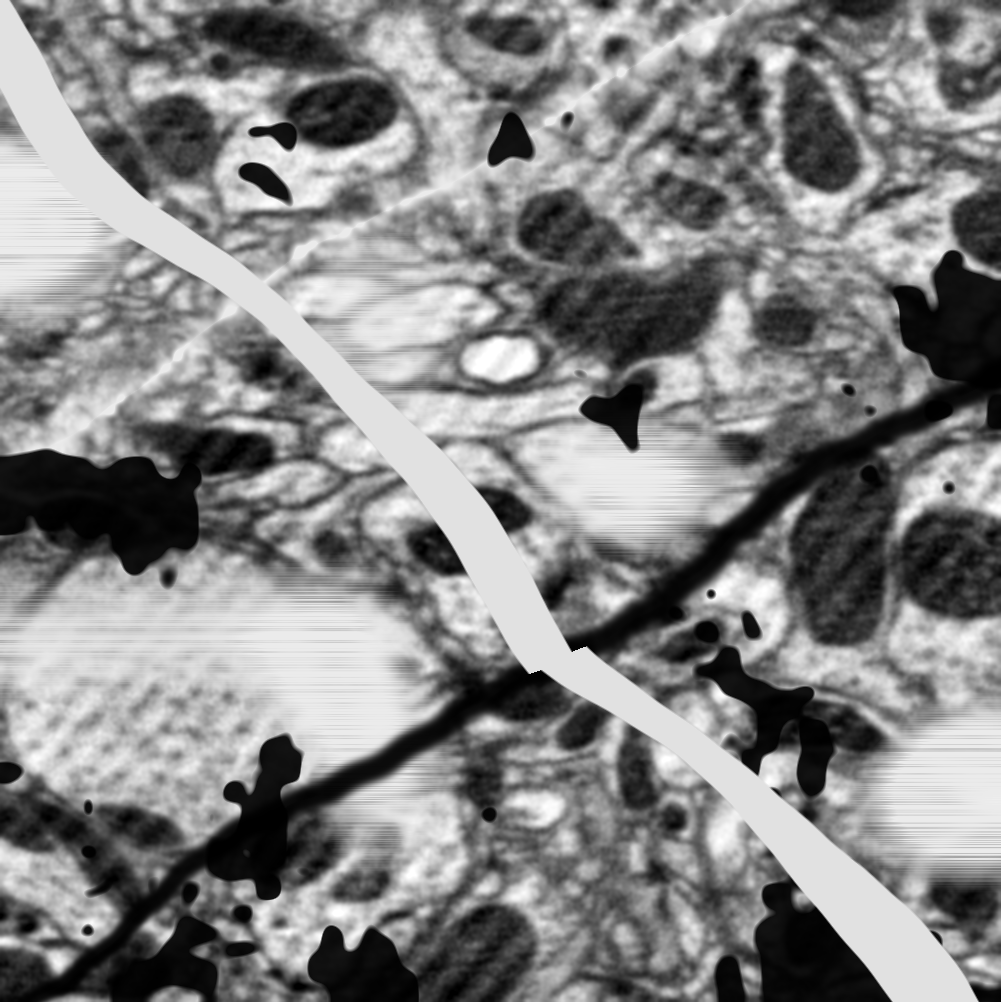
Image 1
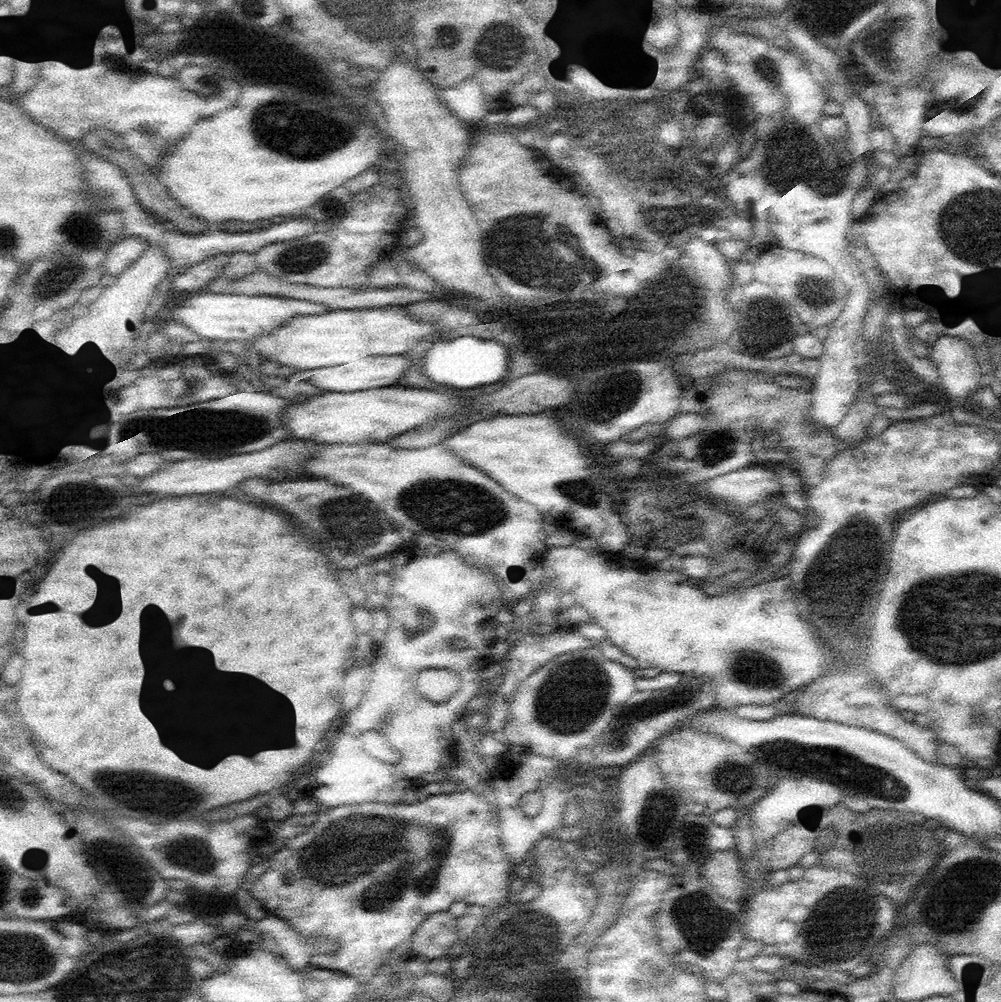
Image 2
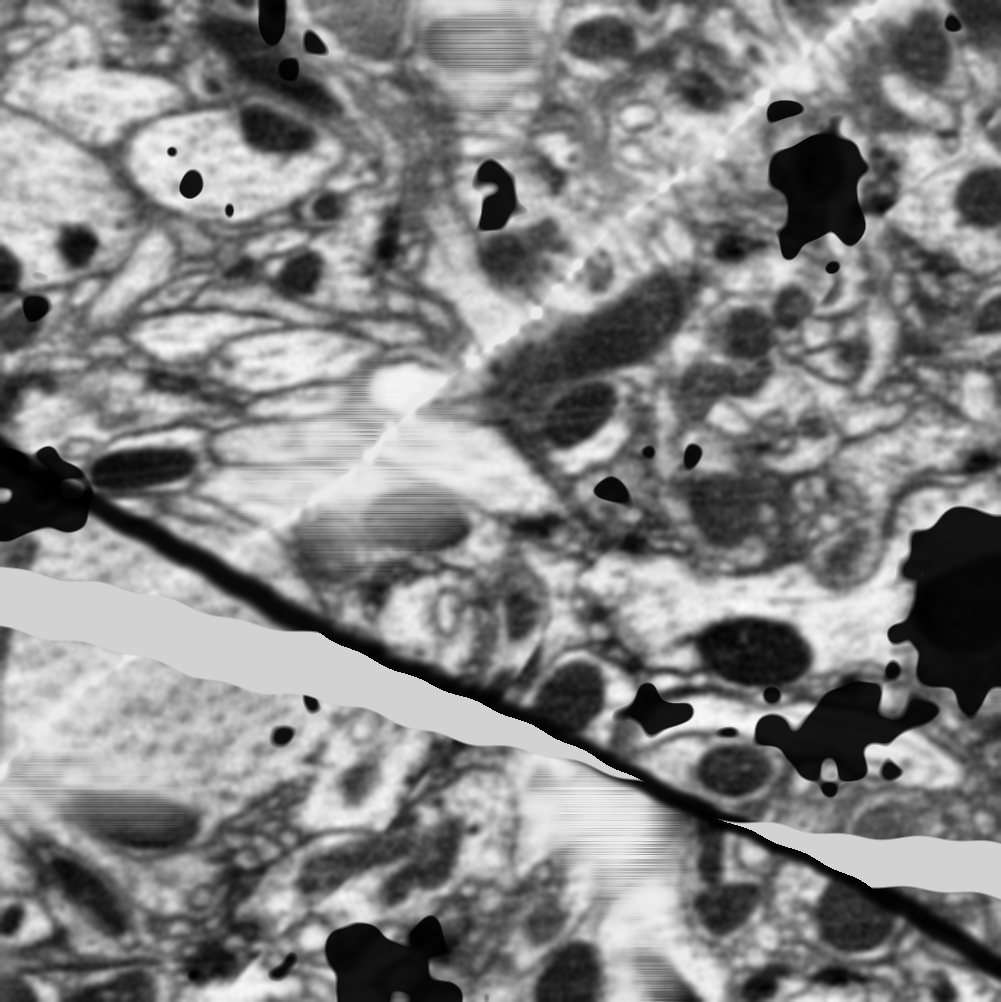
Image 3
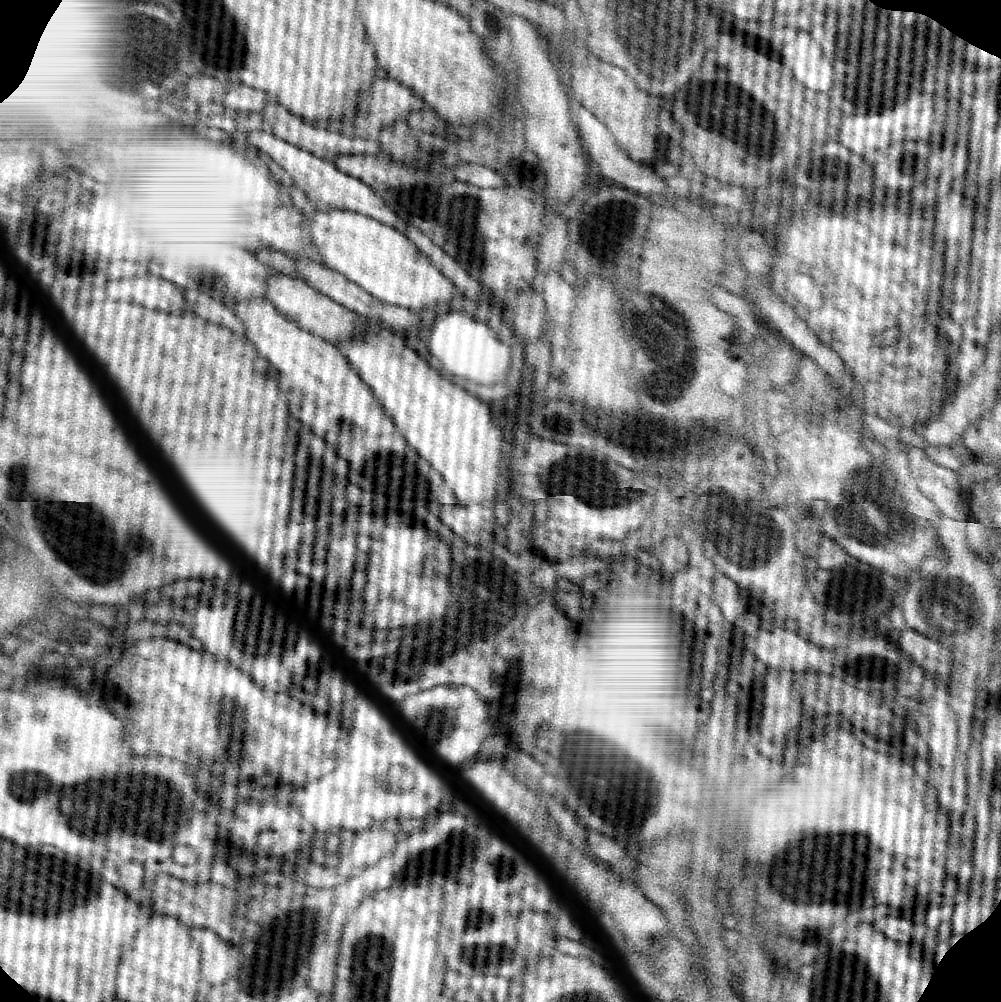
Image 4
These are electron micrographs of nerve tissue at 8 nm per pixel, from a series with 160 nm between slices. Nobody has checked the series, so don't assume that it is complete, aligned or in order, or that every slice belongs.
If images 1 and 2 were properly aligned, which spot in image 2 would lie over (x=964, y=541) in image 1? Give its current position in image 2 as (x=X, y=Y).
(x=960, y=588)

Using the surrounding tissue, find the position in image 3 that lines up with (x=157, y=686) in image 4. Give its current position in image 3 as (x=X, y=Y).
(x=292, y=896)

